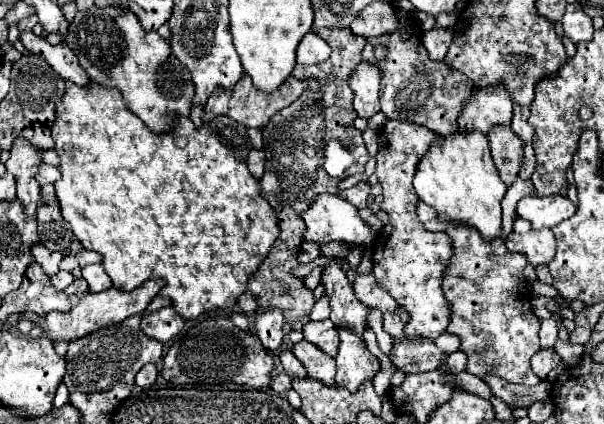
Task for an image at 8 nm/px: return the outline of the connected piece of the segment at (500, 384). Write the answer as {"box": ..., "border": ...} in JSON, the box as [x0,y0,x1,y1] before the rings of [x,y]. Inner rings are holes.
{"box":[481,376,551,408],"border":[[[485,376],[481,378],[495,396],[503,398],[511,408],[517,408],[517,406],[523,406],[523,408],[529,408],[533,402],[537,400],[545,400],[551,396],[551,384],[549,382],[539,382],[537,386],[517,386],[517,384],[509,384],[497,376]]]}

